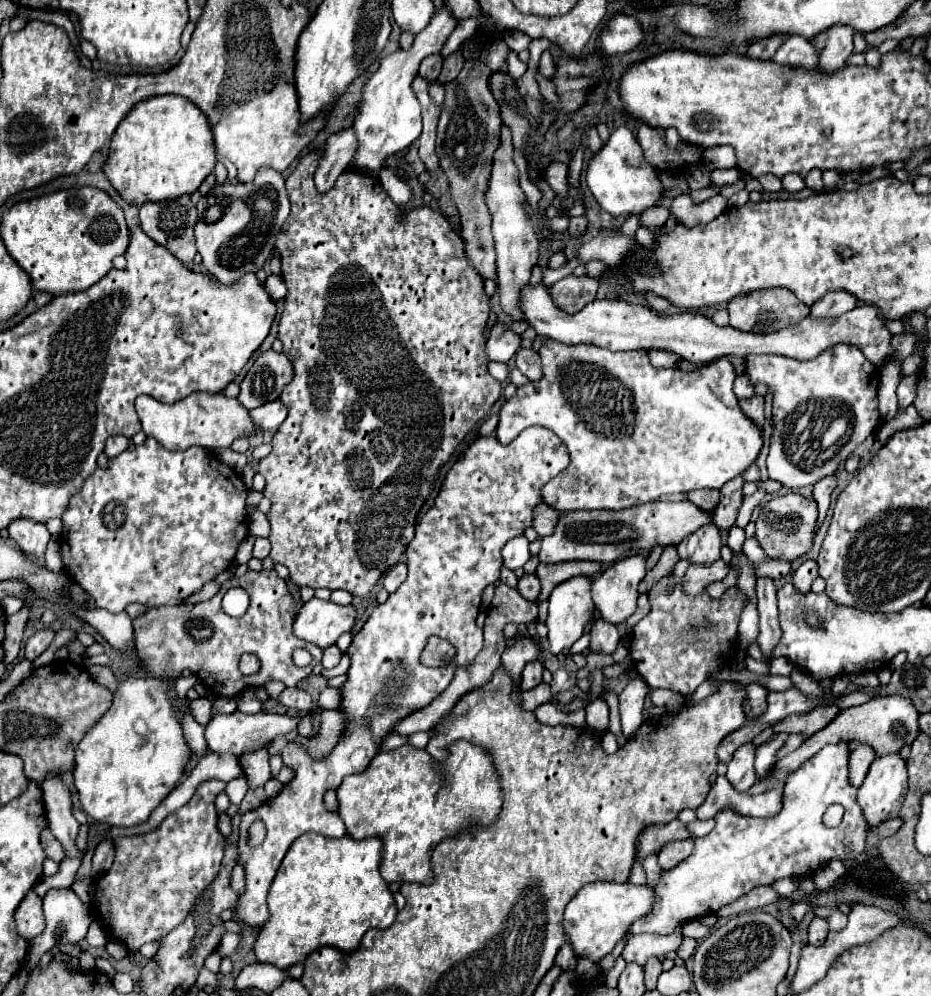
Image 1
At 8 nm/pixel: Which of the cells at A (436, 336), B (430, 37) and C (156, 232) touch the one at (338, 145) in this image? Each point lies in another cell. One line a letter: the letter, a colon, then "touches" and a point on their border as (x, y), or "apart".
A: touches (334, 182)
B: touches (358, 144)
C: apart

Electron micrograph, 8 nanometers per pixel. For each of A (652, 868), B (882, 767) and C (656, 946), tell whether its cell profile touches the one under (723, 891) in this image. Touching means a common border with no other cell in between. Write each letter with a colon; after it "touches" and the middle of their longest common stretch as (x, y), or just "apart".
A: touches (660, 878)
B: touches (861, 809)
C: touches (651, 934)

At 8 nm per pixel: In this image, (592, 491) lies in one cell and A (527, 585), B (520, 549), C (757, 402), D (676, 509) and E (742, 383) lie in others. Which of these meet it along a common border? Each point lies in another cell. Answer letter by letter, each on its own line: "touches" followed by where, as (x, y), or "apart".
A: apart
B: apart
C: touches (747, 416)
D: touches (608, 508)
E: touches (733, 389)

